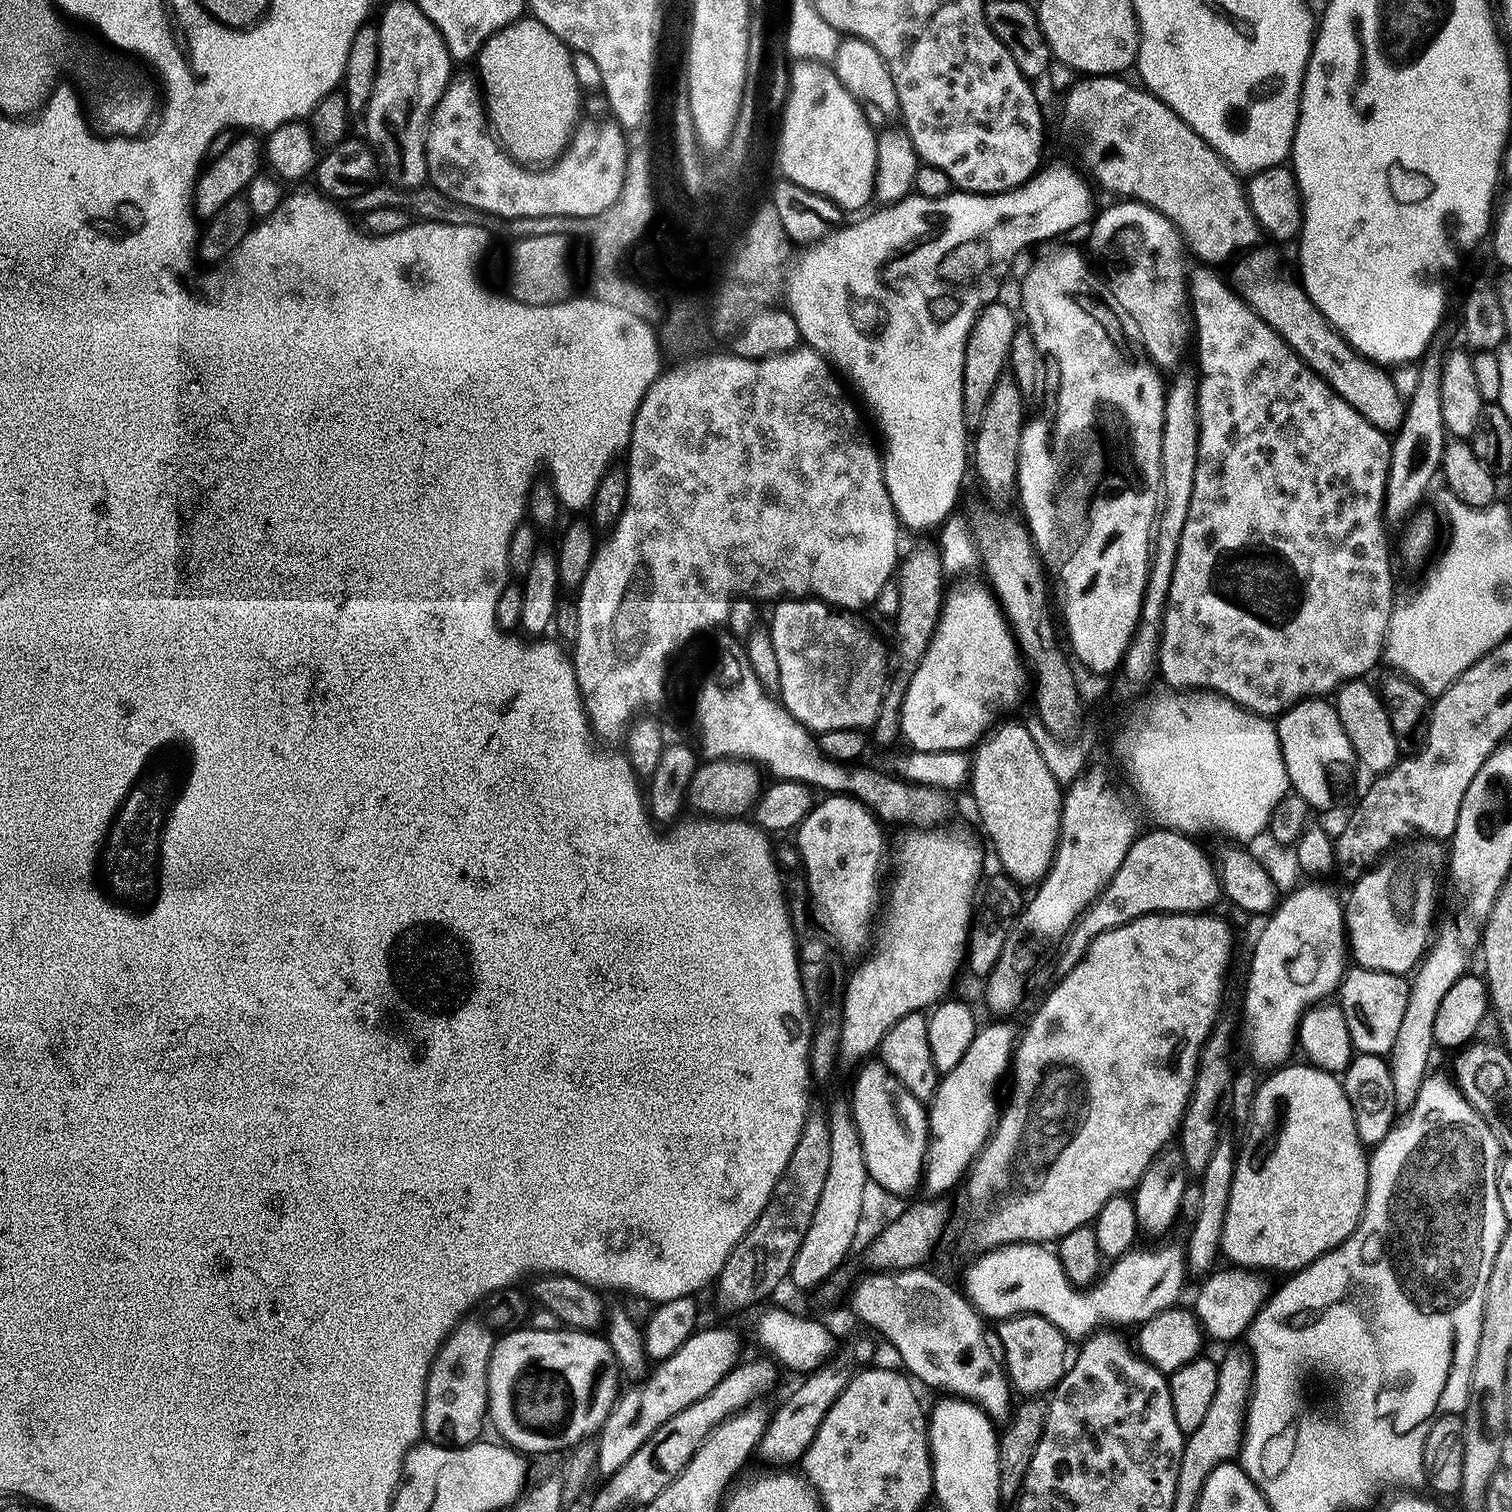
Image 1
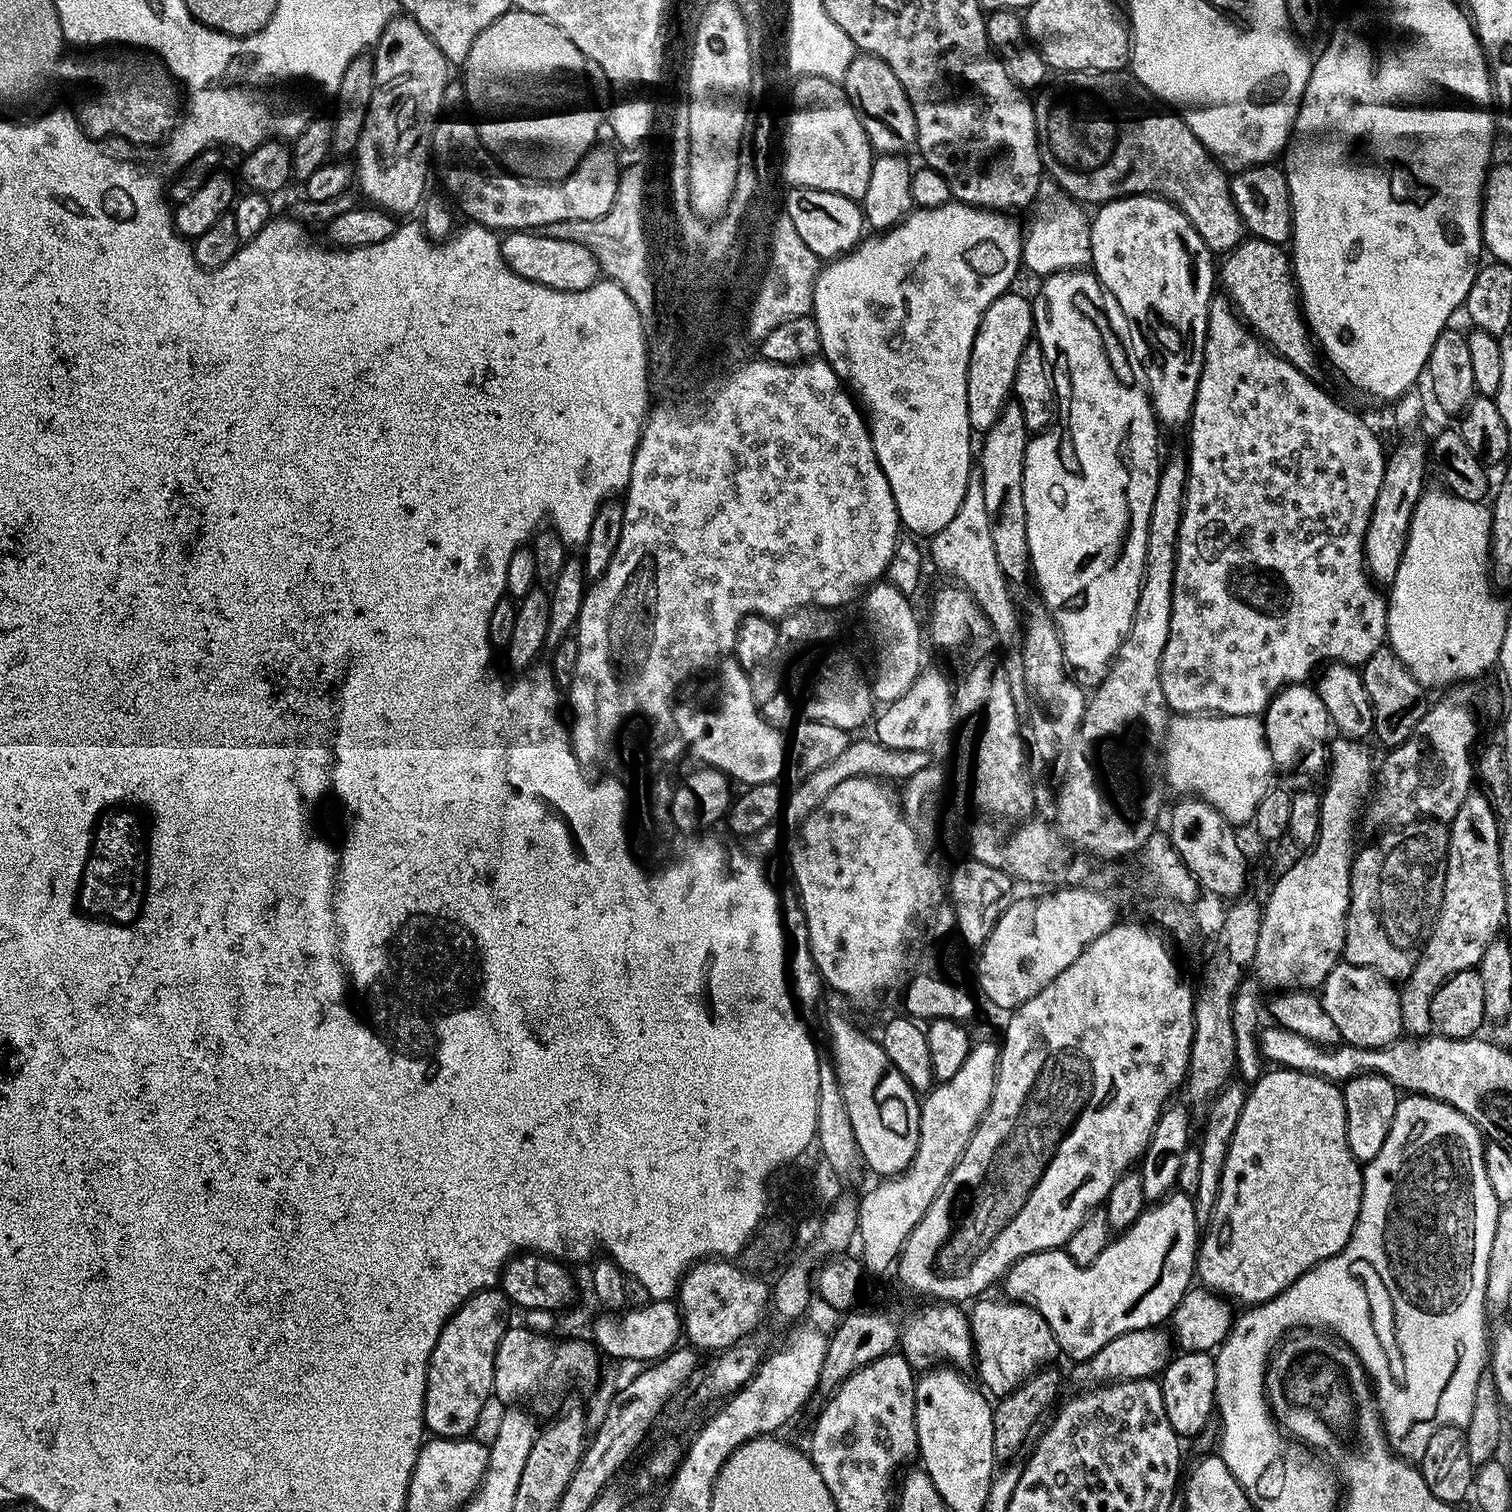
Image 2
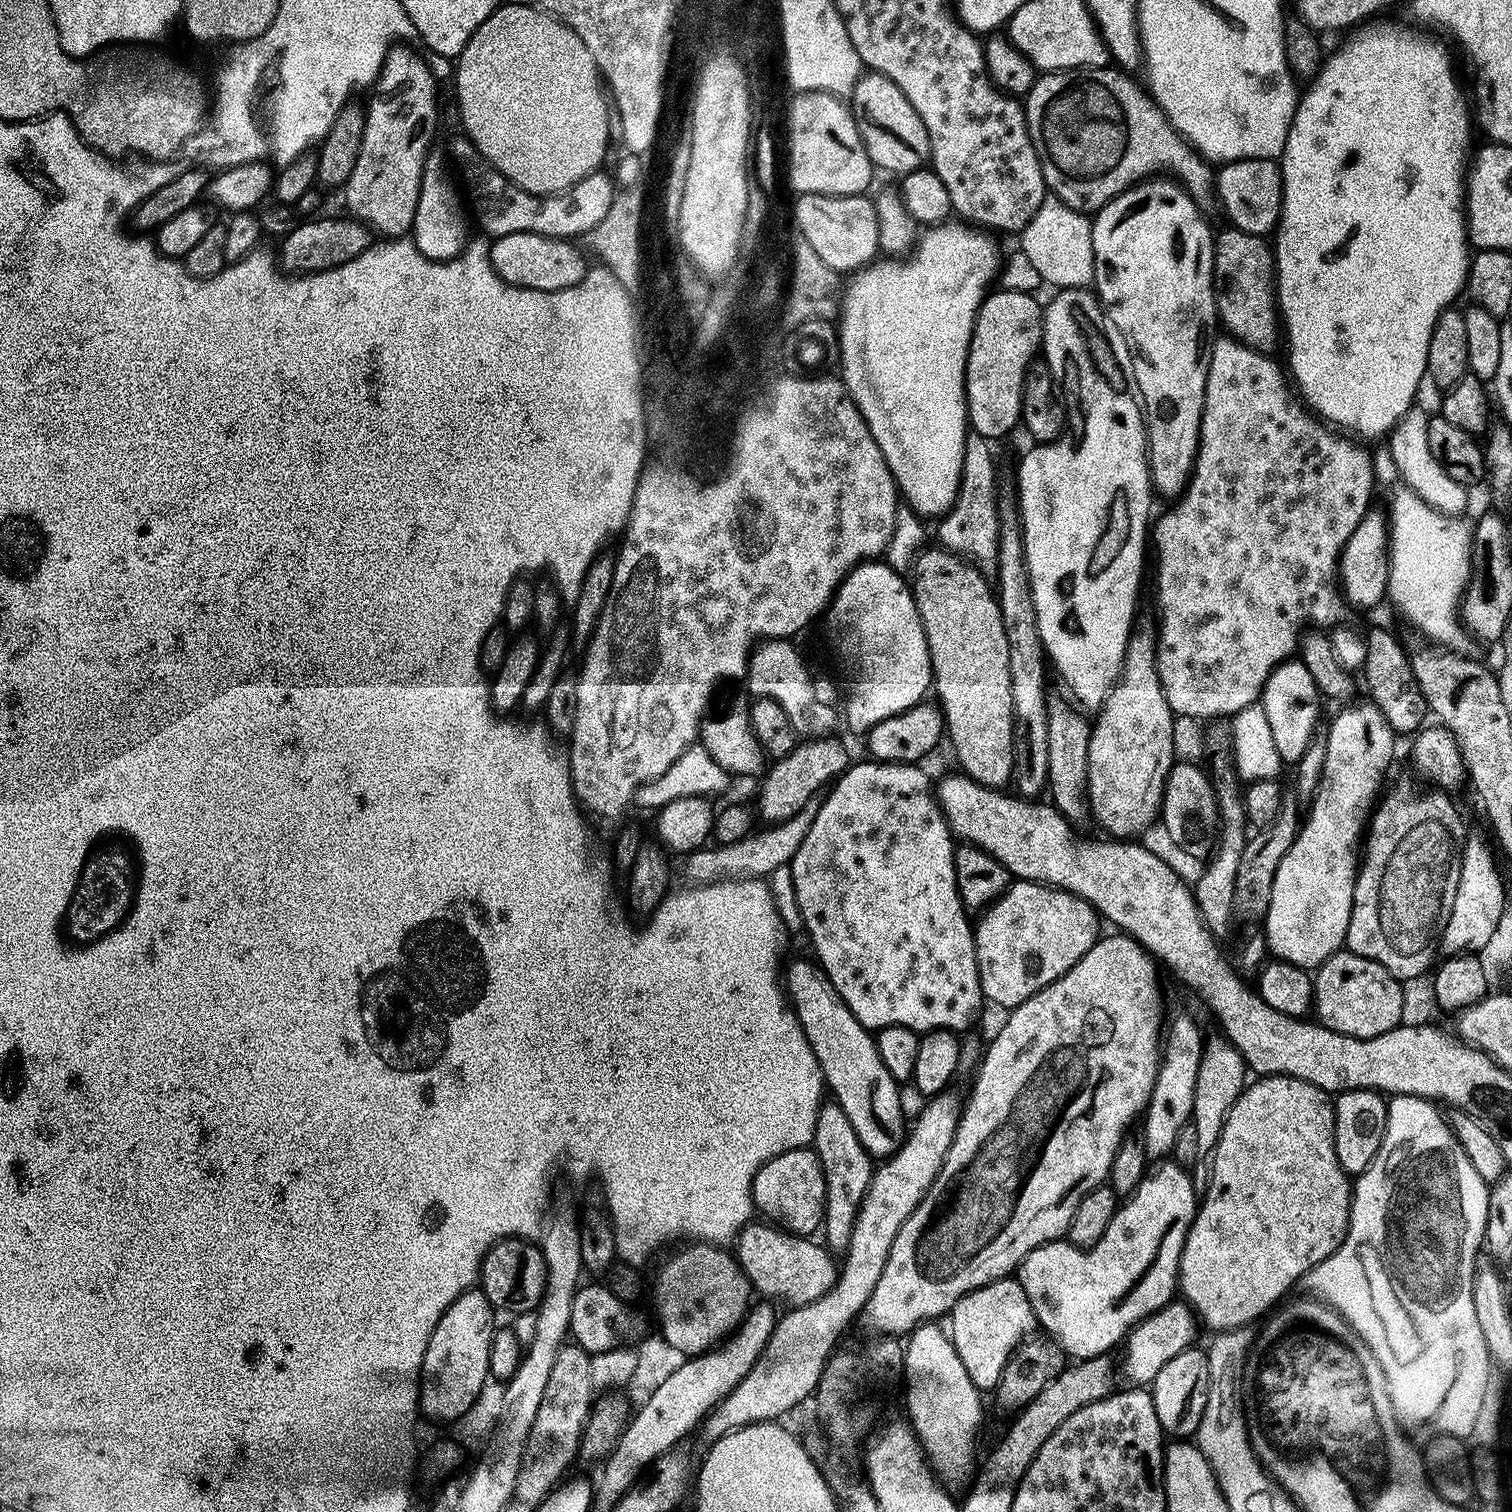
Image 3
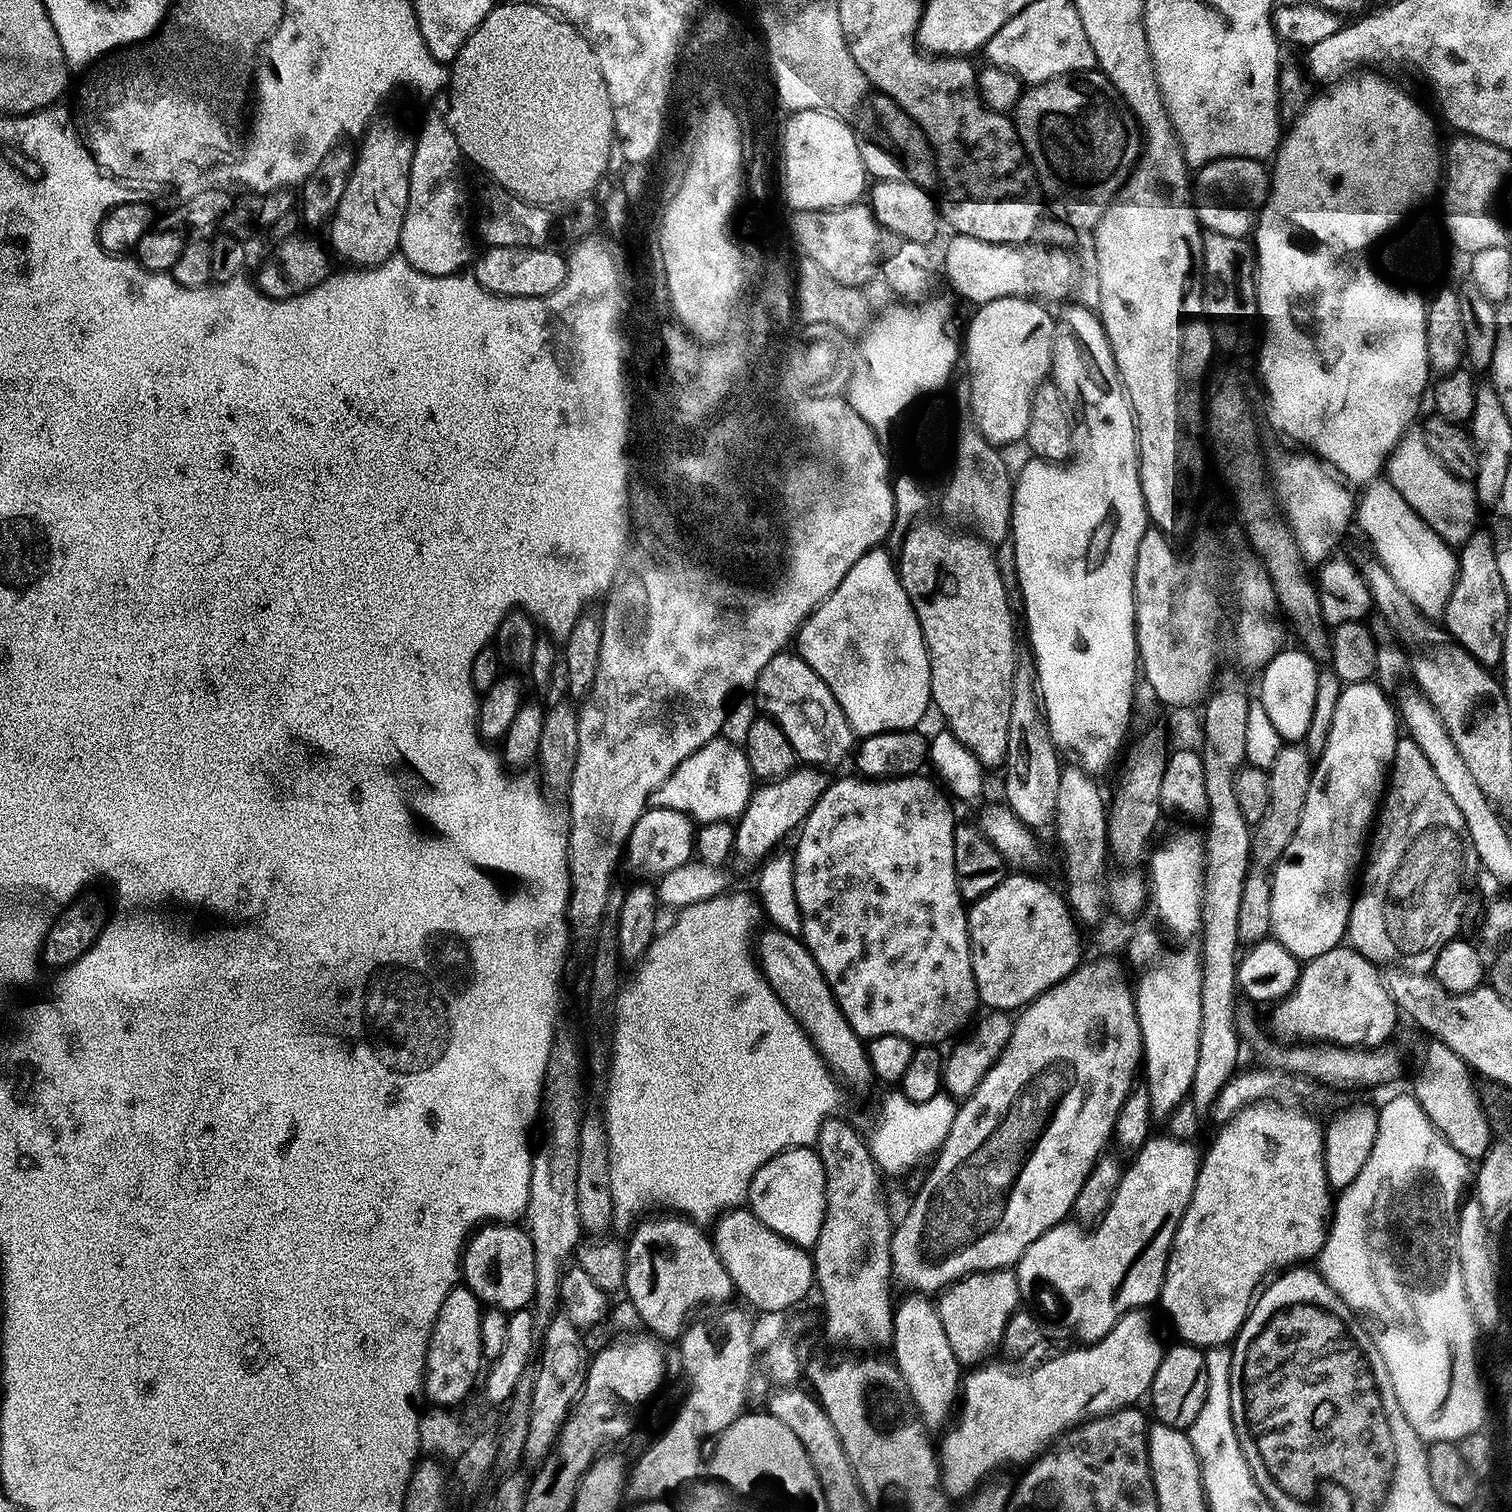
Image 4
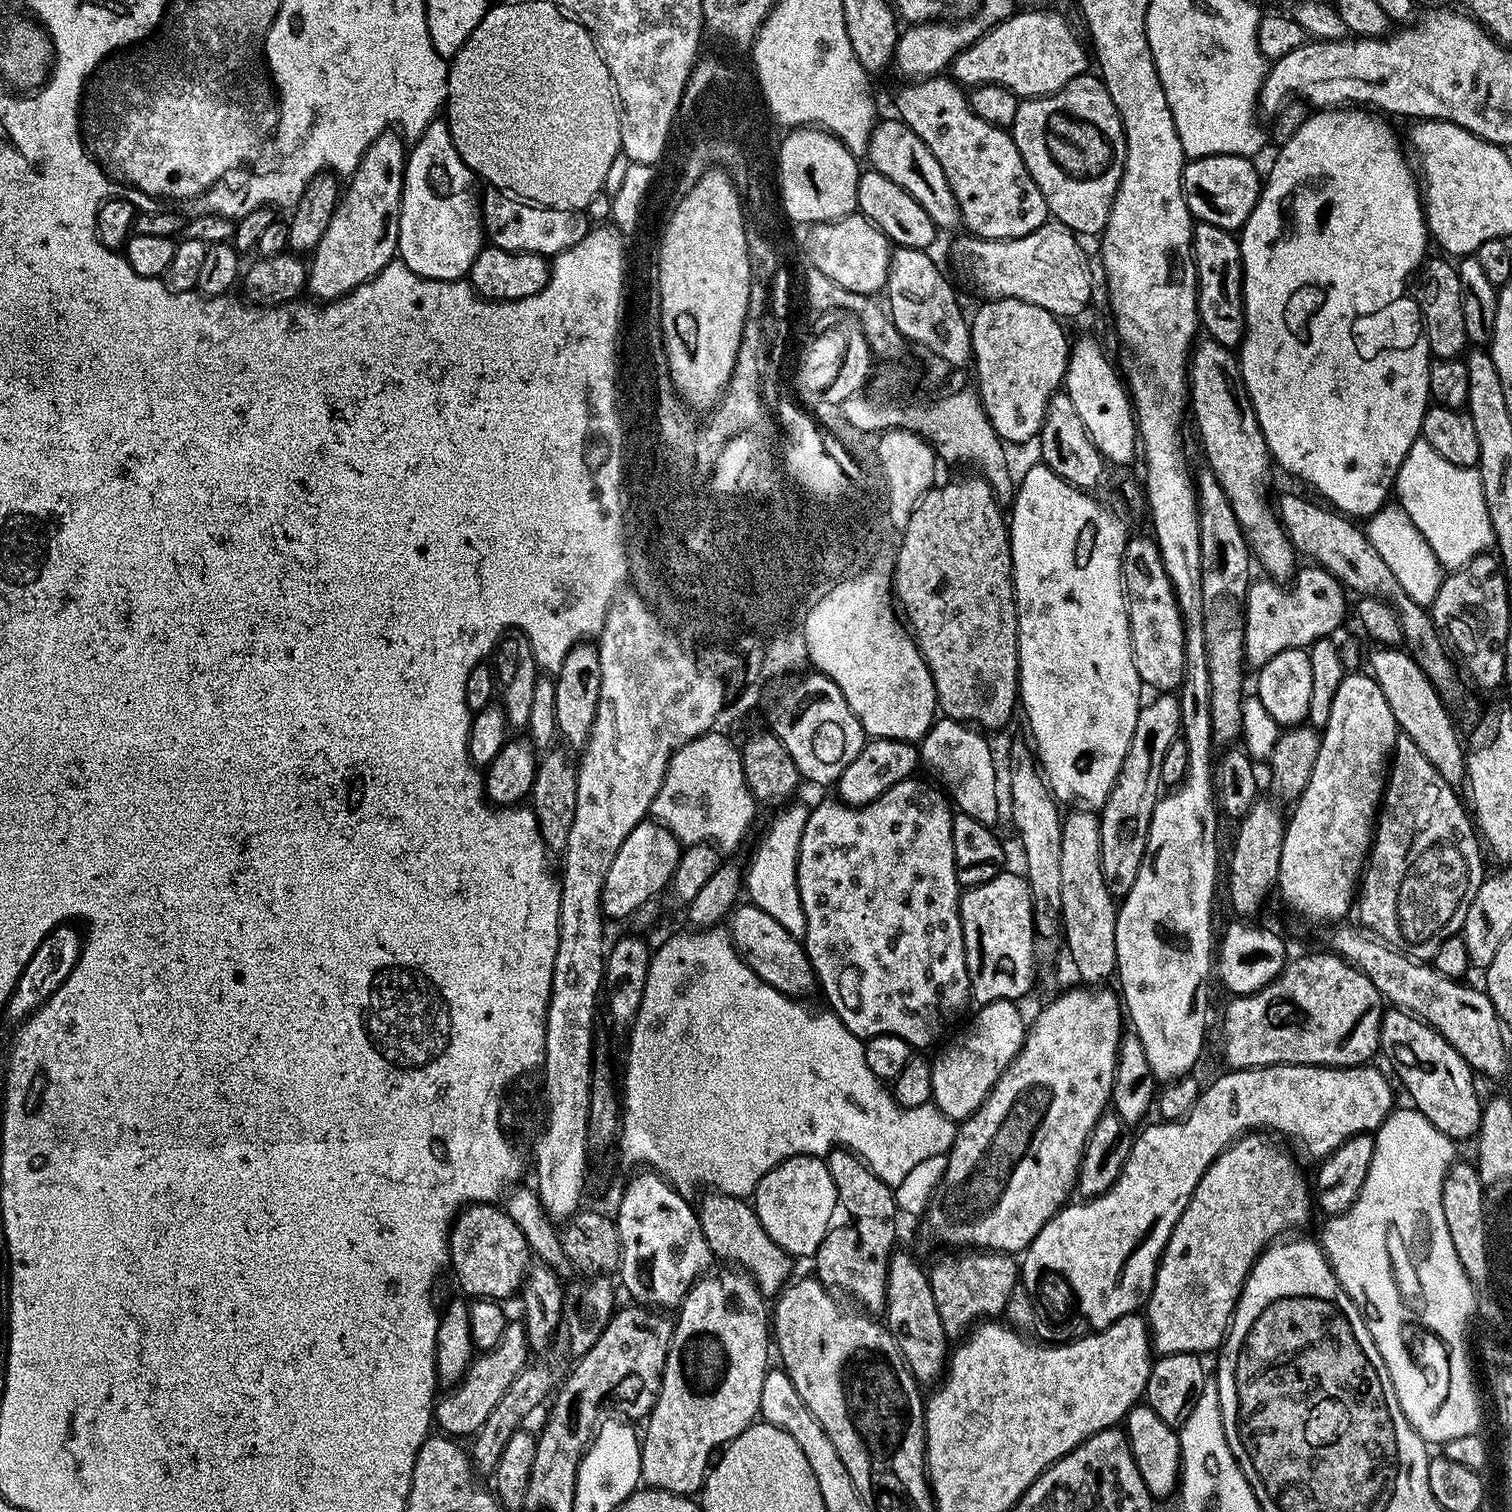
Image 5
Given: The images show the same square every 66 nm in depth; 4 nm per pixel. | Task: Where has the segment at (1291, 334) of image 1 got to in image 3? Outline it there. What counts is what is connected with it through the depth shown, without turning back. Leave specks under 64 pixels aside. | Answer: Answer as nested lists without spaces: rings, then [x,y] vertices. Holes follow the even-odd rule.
[[[1231,226],[1225,227],[1225,232],[1215,237],[1214,251],[1212,254],[1212,274],[1214,277],[1214,291],[1216,294],[1216,315],[1219,323],[1224,324],[1223,331],[1232,339],[1237,340],[1239,344],[1244,344],[1247,348],[1252,348],[1255,352],[1263,352],[1265,354],[1275,353],[1275,348],[1282,344],[1282,321],[1278,315],[1278,305],[1276,303],[1276,285],[1274,283],[1274,248],[1265,237],[1255,236],[1249,232],[1243,232]]]

